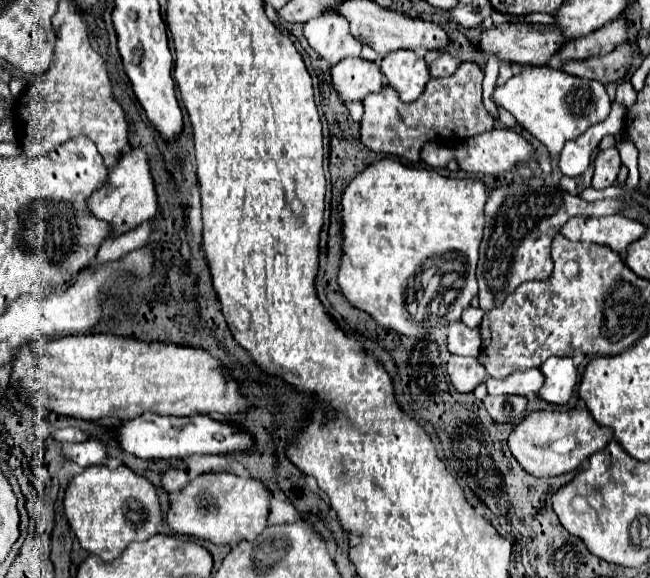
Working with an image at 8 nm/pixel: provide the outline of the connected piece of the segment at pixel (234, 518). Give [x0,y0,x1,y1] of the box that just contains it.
[166,471,270,547]

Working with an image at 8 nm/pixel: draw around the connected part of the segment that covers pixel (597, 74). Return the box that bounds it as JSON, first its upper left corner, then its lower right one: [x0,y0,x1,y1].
[562,43,634,85]

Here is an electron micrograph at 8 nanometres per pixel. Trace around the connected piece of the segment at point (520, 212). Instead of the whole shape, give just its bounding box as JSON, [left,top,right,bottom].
[478,183,624,311]

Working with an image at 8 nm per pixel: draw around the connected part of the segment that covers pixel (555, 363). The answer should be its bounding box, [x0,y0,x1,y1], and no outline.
[538,357,576,405]

